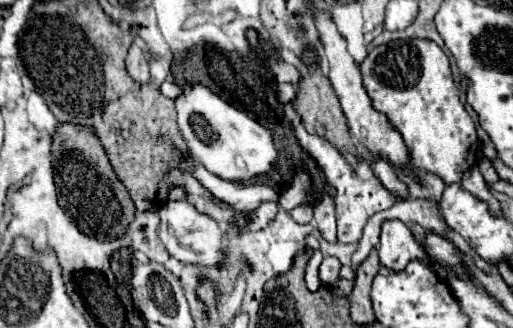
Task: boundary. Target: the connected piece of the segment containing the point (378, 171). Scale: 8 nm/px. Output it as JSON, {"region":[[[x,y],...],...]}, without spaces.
{"region":[[[373,158],[373,172],[375,172],[375,176],[383,182],[383,186],[385,186],[387,190],[391,190],[397,198],[403,198],[403,196],[405,196],[407,186],[397,178],[395,168],[393,168],[391,164],[387,164],[387,160]]]}

